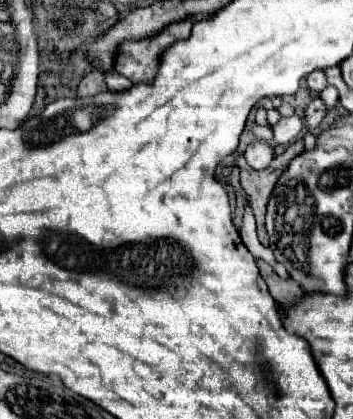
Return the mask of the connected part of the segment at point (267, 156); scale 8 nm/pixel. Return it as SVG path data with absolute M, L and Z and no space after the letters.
M253 141L243 155L251 169L265 169L273 159L273 149L265 141Z

